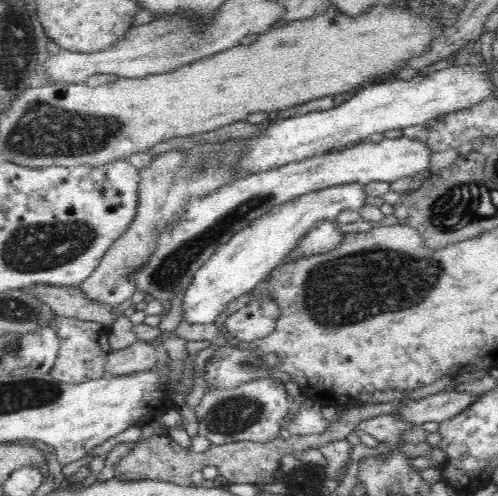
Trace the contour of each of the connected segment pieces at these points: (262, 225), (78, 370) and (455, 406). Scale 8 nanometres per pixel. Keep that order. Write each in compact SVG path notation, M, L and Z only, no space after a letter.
M348 183L308 192L295 200L274 206L253 220L246 228L232 235L226 244L220 244L211 258L196 272L192 284L179 298L182 309L180 317L192 324L214 323L227 304L250 292L274 268L281 265L312 226L322 220L336 220L342 211L358 211L364 207L368 203L365 188L366 185L360 183Z
M56 315L51 320L51 324L56 328L60 337L58 356L50 372L54 380L68 384L80 384L106 376L104 366L112 351L109 345L109 326L60 315Z
M443 390L402 406L398 416L416 425L425 422L441 423L465 412L476 400L480 400L480 395L472 395L467 391Z

